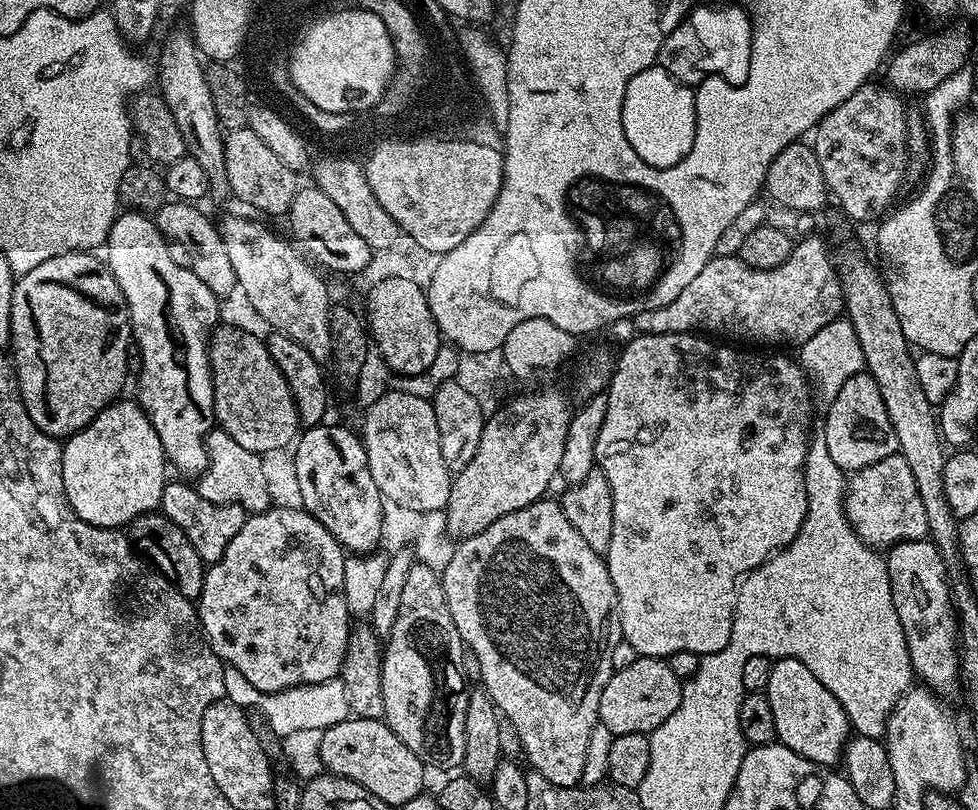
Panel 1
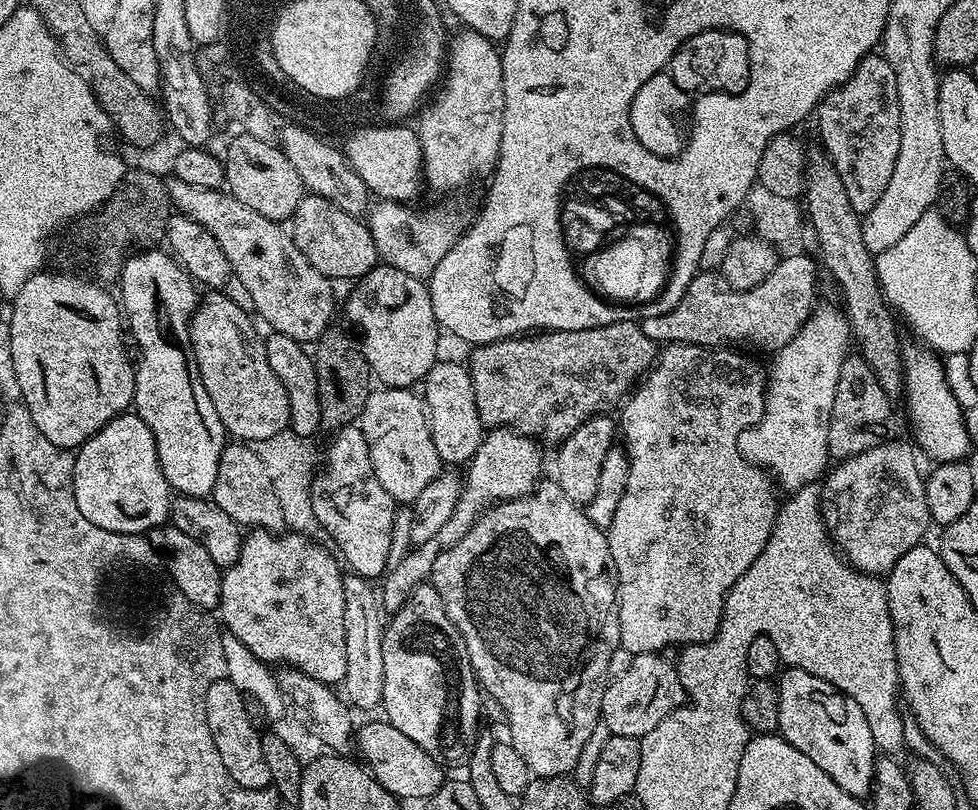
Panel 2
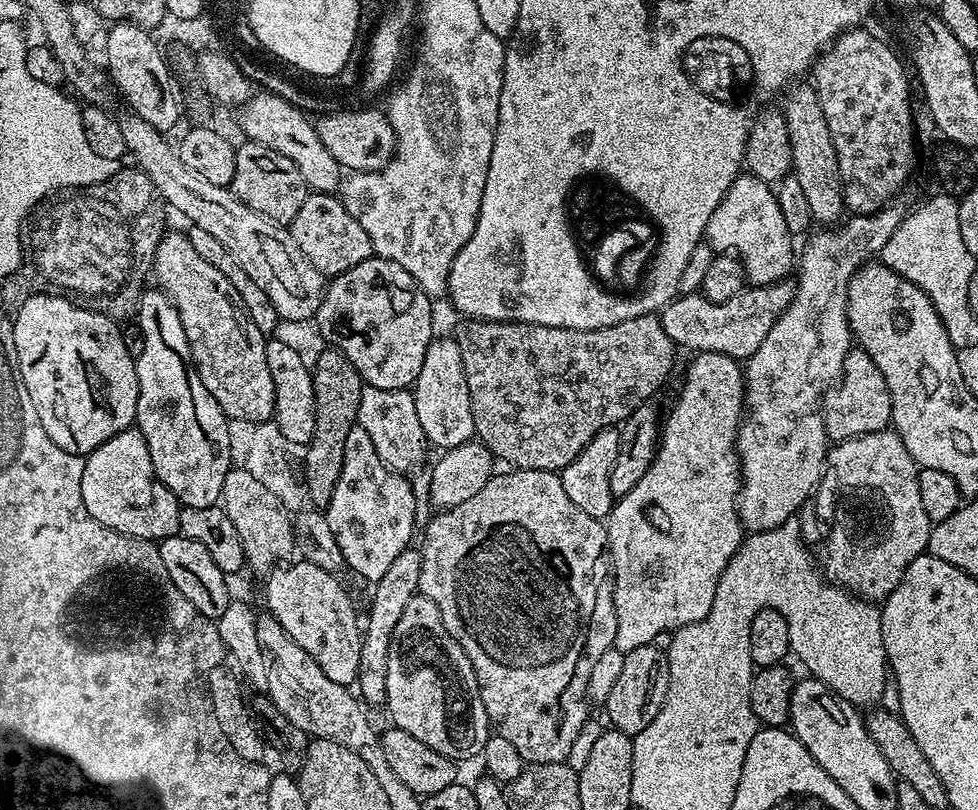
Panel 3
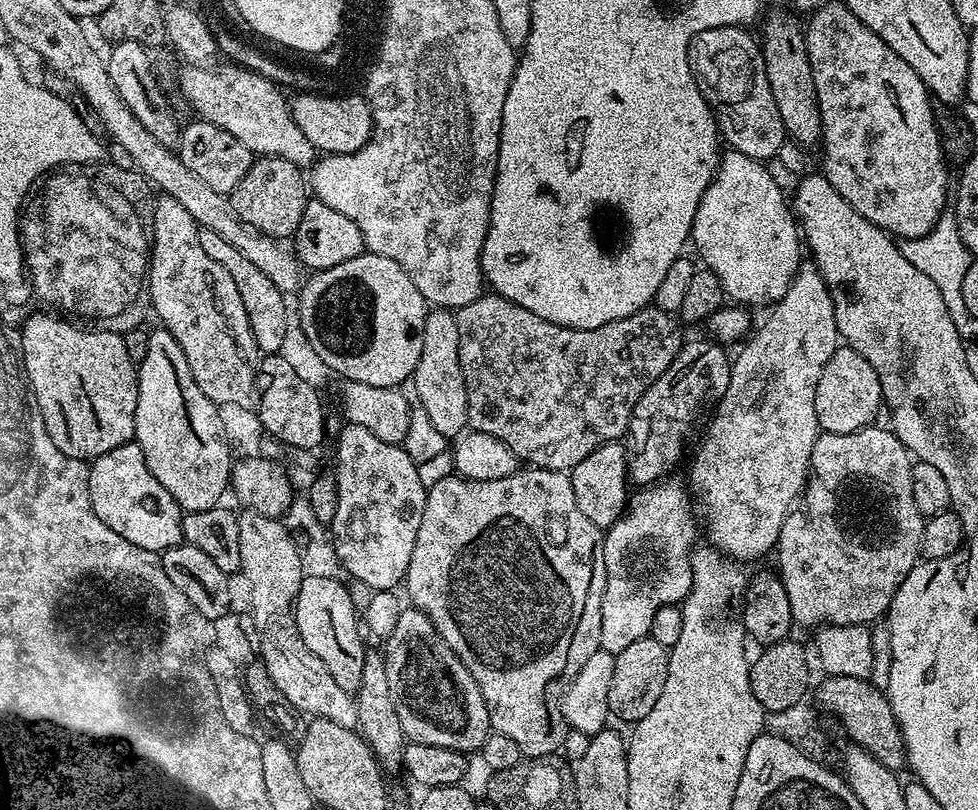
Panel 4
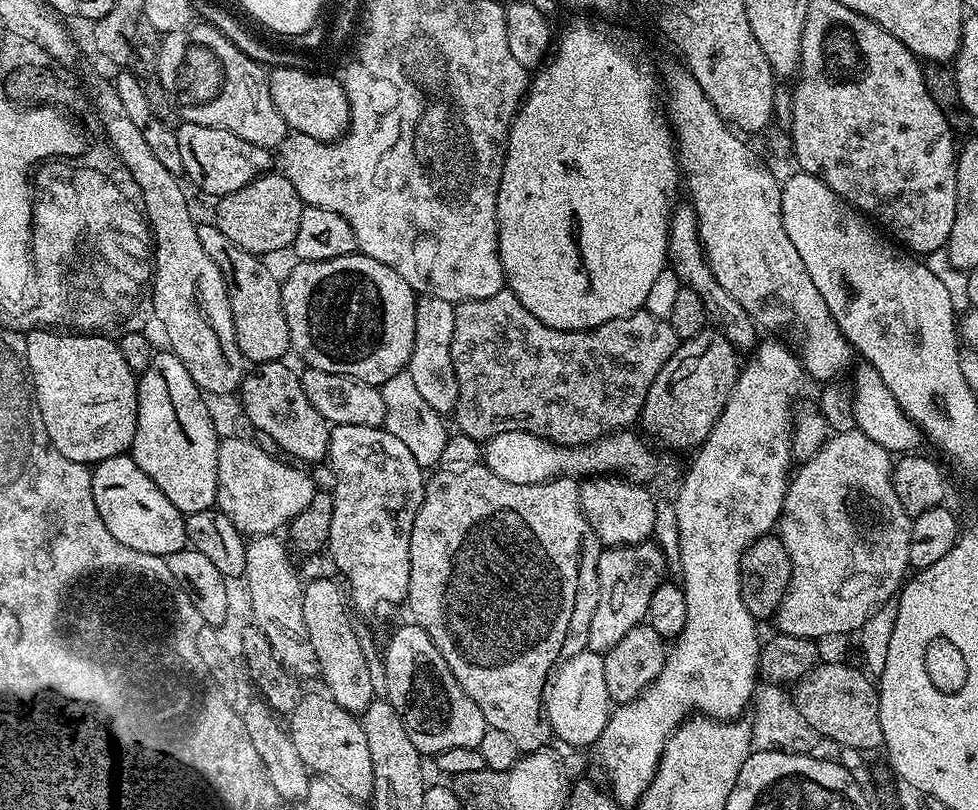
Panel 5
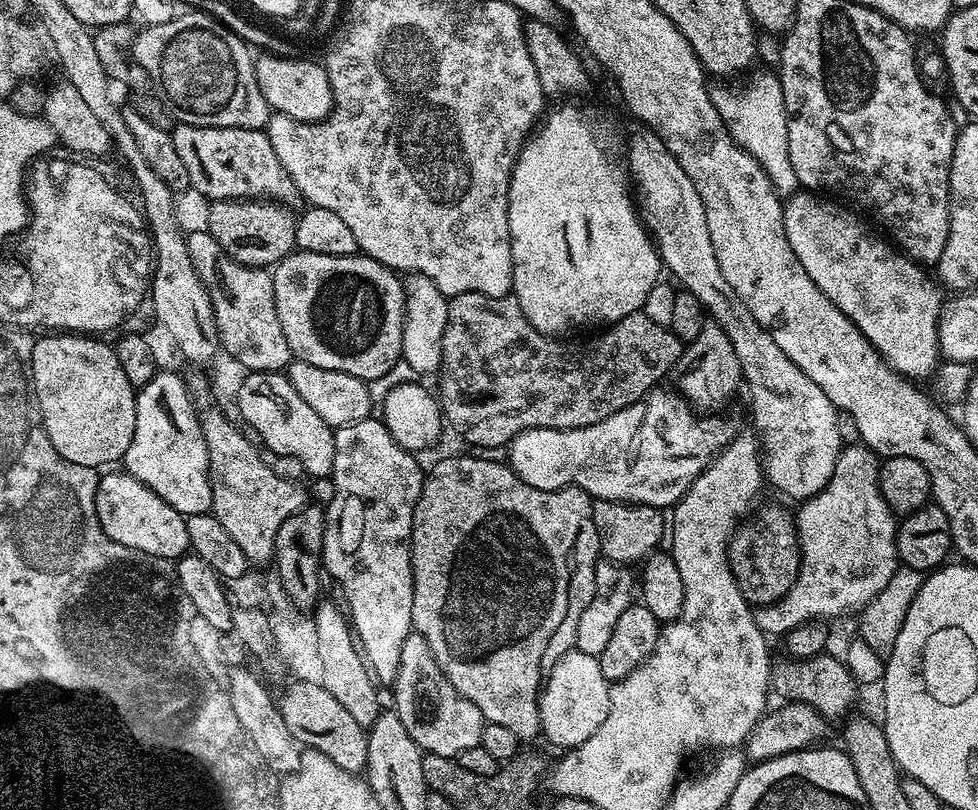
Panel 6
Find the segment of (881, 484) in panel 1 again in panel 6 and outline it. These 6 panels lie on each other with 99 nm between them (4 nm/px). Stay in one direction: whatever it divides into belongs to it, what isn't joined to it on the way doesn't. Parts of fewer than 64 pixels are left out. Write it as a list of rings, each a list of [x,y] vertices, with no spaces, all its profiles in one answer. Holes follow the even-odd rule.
[[[855,442],[841,447],[834,462],[832,477],[822,491],[795,509],[796,537],[800,543],[800,569],[794,586],[781,600],[773,604],[762,604],[755,609],[756,625],[764,631],[765,637],[783,637],[784,633],[803,624],[813,622],[832,622],[835,616],[844,616],[847,612],[859,613],[872,599],[882,593],[898,567],[896,554],[897,517],[892,508],[882,498],[880,489],[880,465],[875,452]]]

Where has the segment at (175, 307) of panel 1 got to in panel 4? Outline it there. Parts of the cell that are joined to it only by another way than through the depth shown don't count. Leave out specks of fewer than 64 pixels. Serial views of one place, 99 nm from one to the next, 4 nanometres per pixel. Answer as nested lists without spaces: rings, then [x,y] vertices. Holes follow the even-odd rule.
[[[156,326],[148,332],[146,358],[138,366],[138,410],[136,411],[135,443],[139,444],[146,466],[162,486],[174,498],[174,502],[184,512],[210,510],[221,503],[220,500],[230,488],[234,449],[223,437],[222,416],[216,403],[202,390],[198,390],[198,382],[194,382],[194,374],[190,374],[190,362],[186,362],[186,354],[182,354],[182,346],[164,329]]]

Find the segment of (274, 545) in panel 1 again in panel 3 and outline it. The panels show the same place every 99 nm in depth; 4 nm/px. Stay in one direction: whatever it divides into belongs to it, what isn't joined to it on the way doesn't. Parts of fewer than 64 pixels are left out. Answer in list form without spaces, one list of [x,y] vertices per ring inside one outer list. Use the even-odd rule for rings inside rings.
[[[297,560],[297,564],[288,562],[267,573],[268,581],[264,584],[267,611],[282,626],[282,630],[286,630],[286,634],[290,634],[290,638],[298,642],[298,646],[302,646],[302,650],[306,650],[306,654],[318,662],[318,666],[322,666],[322,674],[326,674],[326,678],[345,686],[355,685],[362,639],[362,624],[356,621],[356,608],[347,590],[340,585],[341,577],[322,570],[322,566],[314,566],[309,560]]]

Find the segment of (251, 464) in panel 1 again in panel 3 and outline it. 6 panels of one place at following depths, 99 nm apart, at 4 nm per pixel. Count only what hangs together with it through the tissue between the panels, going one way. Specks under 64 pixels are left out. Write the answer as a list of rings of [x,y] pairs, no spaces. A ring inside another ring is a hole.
[[[234,466],[226,474],[220,498],[224,512],[238,530],[238,538],[242,538],[242,550],[249,569],[252,567],[254,571],[264,574],[289,559],[288,551],[294,548],[298,537],[294,531],[293,517],[278,494],[266,490],[266,486],[262,486],[250,470]]]

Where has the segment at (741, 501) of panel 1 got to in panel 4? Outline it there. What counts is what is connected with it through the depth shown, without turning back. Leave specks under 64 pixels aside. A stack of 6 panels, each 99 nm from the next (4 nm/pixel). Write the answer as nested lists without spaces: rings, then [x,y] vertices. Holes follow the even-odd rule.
[[[661,482],[651,486],[644,486],[639,489],[640,492],[631,497],[628,507],[620,520],[612,524],[611,528],[604,532],[604,561],[606,562],[606,590],[602,594],[602,638],[600,639],[601,649],[605,652],[613,654],[626,650],[626,646],[631,646],[634,642],[638,642],[638,638],[649,635],[651,630],[651,622],[654,614],[663,607],[672,605],[683,605],[684,600],[692,590],[692,554],[697,547],[696,541],[696,524],[698,528],[698,516],[694,511],[693,501],[690,499],[689,493],[680,484],[668,484],[672,482]]]

